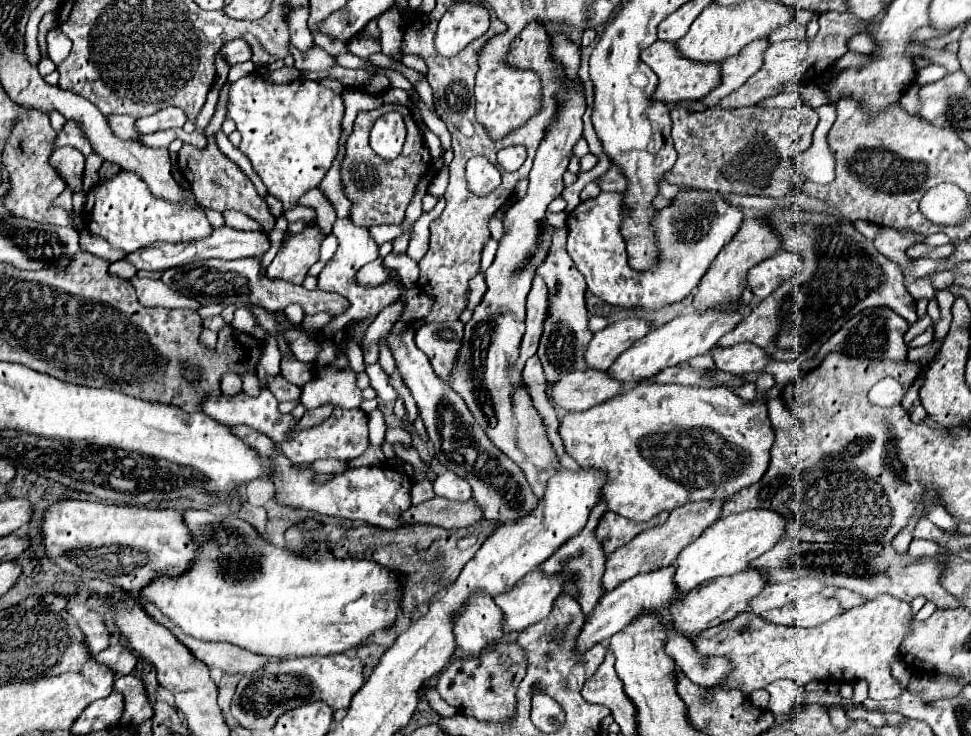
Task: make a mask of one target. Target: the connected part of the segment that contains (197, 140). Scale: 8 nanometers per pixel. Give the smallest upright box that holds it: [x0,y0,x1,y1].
[175,128,205,146]

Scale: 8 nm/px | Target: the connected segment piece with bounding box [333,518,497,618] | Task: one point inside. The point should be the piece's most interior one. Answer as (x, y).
(430, 558)

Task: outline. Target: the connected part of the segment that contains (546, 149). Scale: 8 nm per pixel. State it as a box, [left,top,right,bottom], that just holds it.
[451,90,587,498]

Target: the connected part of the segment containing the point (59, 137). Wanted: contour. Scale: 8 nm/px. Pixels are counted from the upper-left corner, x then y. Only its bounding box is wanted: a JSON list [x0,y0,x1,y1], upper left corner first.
[53,120,93,156]

